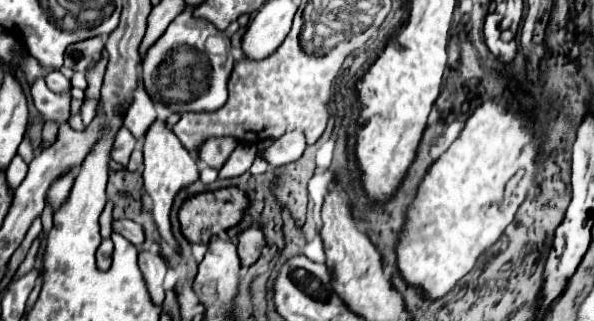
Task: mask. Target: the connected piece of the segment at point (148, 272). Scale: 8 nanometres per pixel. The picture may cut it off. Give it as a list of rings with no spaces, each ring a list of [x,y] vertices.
[[[139,251],[139,269],[147,281],[147,289],[151,293],[151,299],[161,305],[165,299],[165,289],[163,289],[163,279],[167,273],[165,261],[161,255],[151,253],[151,251]]]

